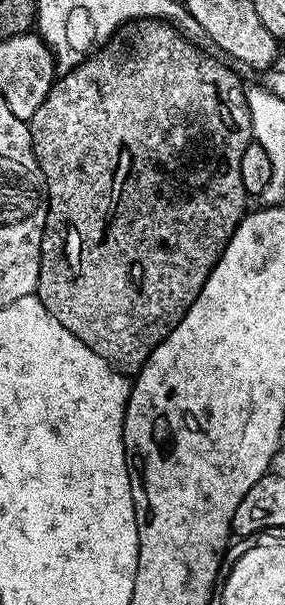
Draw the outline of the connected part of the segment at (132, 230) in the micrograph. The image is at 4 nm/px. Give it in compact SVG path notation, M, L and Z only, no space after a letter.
M160 19L136 20L131 30L129 44L114 42L106 45L78 67L64 72L50 87L43 105L35 109L35 117L27 120L33 152L41 166L41 176L45 178L45 190L49 196L35 294L47 309L51 309L51 313L55 313L62 325L67 325L67 329L83 341L83 345L99 353L99 357L122 373L140 371L149 360L149 354L171 334L179 321L183 321L187 309L191 309L195 297L199 297L199 289L203 289L211 269L215 269L227 241L247 213L247 196L243 189L243 173L239 173L239 161L243 161L243 149L247 149L253 139L249 106L245 100L246 88L241 87L240 77L228 67L228 62L220 63L216 54L200 51L196 42L184 38L172 23L163 23Z

